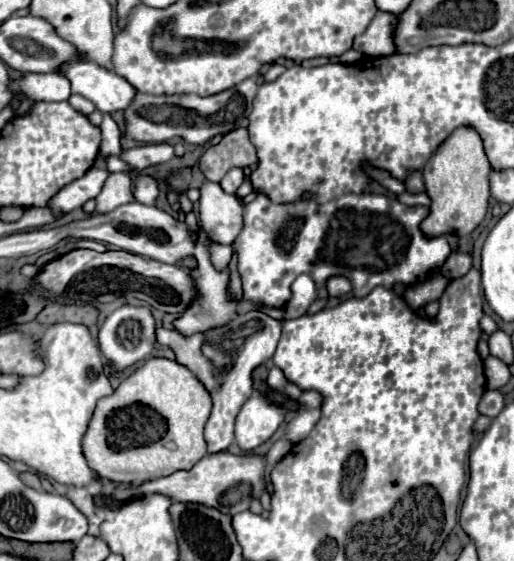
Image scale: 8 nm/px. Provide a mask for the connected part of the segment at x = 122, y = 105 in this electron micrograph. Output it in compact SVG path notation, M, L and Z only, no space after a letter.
M84 55L84 59L76 59L76 63L68 63L68 67L58 71L58 75L70 81L72 93L86 97L102 113L112 113L118 109L124 111L136 93L124 77L92 63L88 55Z

